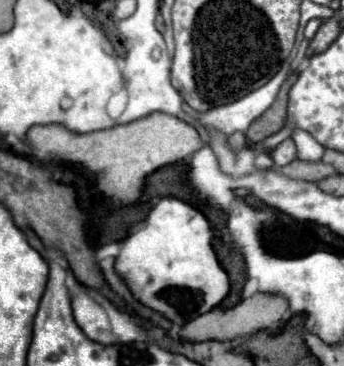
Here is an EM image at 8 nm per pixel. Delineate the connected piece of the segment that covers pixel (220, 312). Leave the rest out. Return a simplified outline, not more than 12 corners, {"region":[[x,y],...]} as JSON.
{"region":[[257,293],[189,321],[187,343],[229,341],[269,329],[287,301]]}

